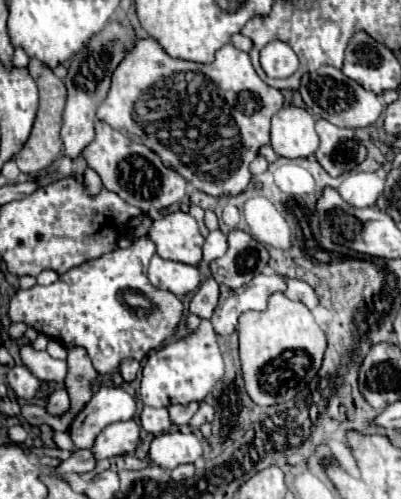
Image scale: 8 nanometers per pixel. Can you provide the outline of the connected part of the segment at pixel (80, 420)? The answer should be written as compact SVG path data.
M105 386L93 394L81 414L73 420L73 432L69 426L69 434L77 448L91 448L97 432L107 424L131 420L135 414L135 398L127 394L123 388Z

